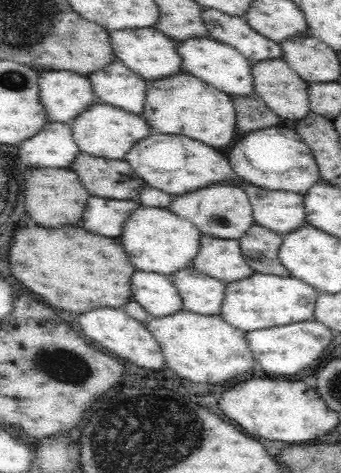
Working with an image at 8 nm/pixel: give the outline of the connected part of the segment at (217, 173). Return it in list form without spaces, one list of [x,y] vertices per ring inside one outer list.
[[[152,132],[150,136],[134,142],[124,160],[129,164],[131,171],[144,181],[145,185],[140,190],[137,200],[139,204],[168,209],[174,195],[198,190],[208,186],[210,182],[220,182],[224,178],[238,180],[238,176],[228,166],[228,160],[222,154],[224,151],[184,135]]]

